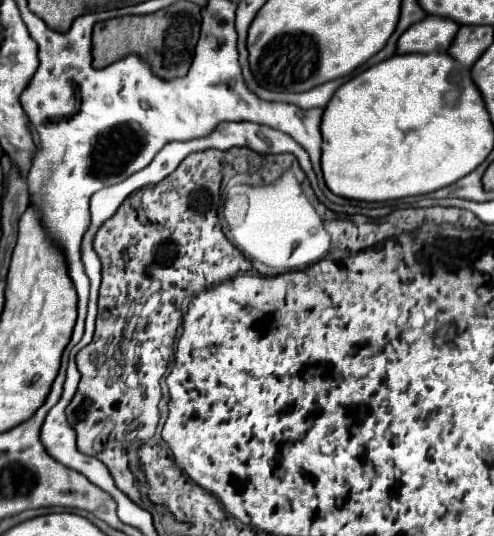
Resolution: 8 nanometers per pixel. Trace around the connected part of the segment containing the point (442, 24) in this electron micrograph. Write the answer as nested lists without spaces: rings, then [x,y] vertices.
[[[427,16],[427,20],[421,20],[403,32],[403,36],[397,40],[397,54],[447,52],[457,30],[459,26],[447,18]]]

